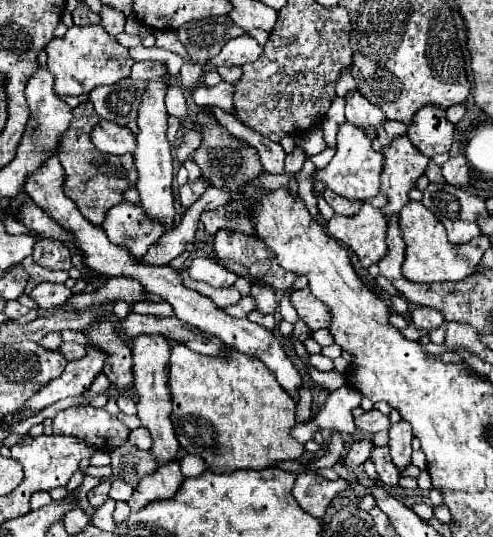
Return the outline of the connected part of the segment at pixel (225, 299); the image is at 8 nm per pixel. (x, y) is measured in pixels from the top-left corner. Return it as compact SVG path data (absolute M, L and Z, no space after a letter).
M182 269L180 271L180 275L182 275L182 279L184 279L184 285L188 287L188 289L194 289L194 291L198 291L198 293L202 293L202 295L206 295L206 297L210 297L218 307L228 307L228 305L236 305L238 301L240 301L240 291L232 285L232 287L222 287L222 289L218 289L218 287L212 287L212 285L206 285L206 283L202 283L202 281L192 281L190 279L190 275L186 273L186 269Z

